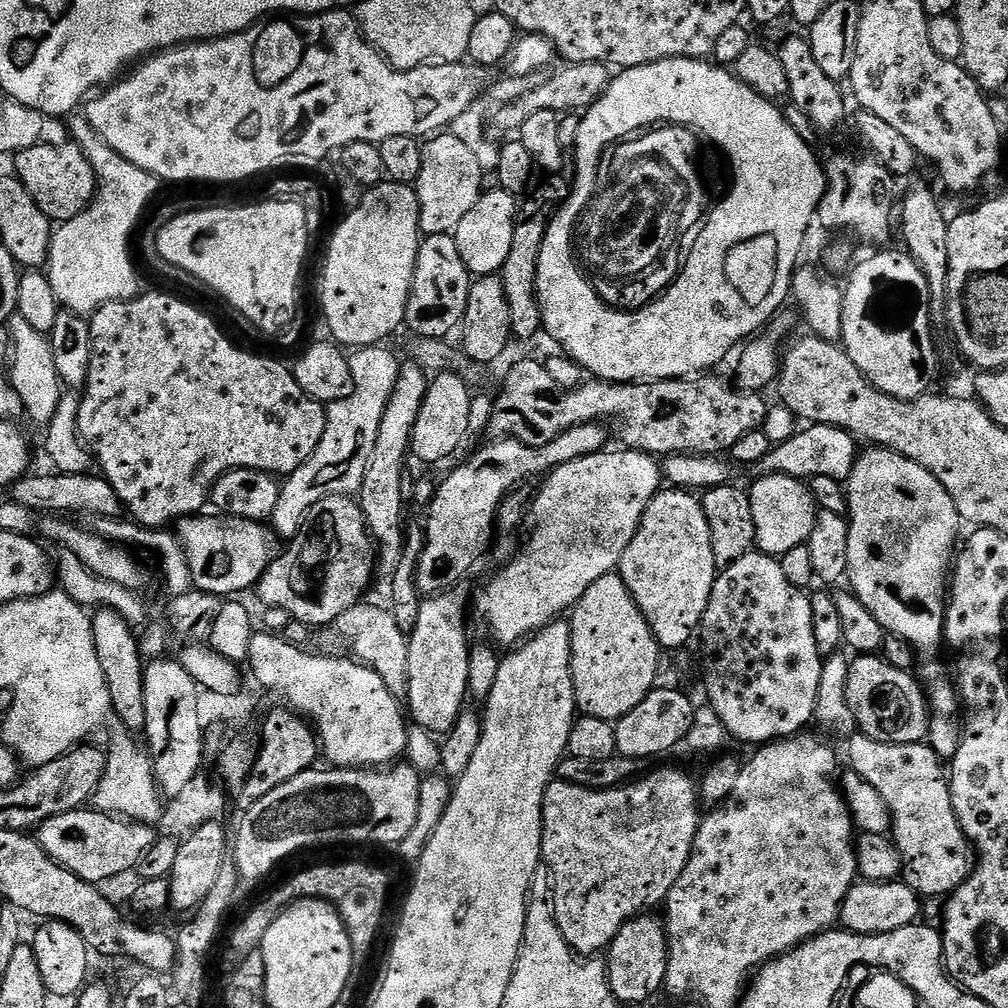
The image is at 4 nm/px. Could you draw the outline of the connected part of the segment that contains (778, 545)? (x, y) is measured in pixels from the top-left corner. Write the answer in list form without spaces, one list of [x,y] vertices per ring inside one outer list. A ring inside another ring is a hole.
[[[764,474],[759,478],[761,480],[752,484],[752,493],[749,491],[746,496],[750,528],[753,533],[756,531],[755,547],[766,556],[780,558],[790,549],[805,543],[804,531],[811,529],[814,519],[813,501],[809,489],[792,476]]]

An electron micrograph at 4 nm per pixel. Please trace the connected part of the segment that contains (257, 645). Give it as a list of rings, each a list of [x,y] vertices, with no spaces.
[[[269,631],[253,632],[246,667],[261,684],[261,689],[284,699],[289,704],[285,705],[305,721],[316,723],[314,732],[323,759],[325,756],[329,765],[349,770],[376,770],[405,755],[409,734],[409,729],[404,728],[405,713],[397,697],[392,696],[373,669],[352,658],[311,656],[303,652],[303,647],[288,644],[279,635],[272,635]]]

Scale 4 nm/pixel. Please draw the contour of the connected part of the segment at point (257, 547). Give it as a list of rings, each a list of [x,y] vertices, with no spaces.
[[[194,514],[190,517],[181,517],[177,521],[178,538],[176,538],[190,570],[191,585],[199,592],[210,593],[217,598],[228,598],[246,589],[253,589],[272,561],[272,554],[268,540],[263,530],[264,526],[257,521],[237,520],[209,514]]]

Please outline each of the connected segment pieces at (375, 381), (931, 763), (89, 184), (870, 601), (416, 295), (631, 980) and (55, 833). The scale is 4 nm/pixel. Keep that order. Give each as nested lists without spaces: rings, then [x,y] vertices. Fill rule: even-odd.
[[[379,344],[359,348],[348,356],[352,380],[350,395],[327,407],[319,444],[307,462],[283,481],[270,524],[285,538],[296,535],[305,513],[318,502],[328,497],[348,496],[359,491],[365,467],[380,433],[385,406],[400,369],[400,362],[384,347],[386,346]]]
[[[856,734],[848,744],[848,760],[851,771],[856,772],[882,798],[888,807],[890,817],[890,836],[900,852],[902,861],[902,880],[921,897],[947,897],[956,891],[968,878],[970,871],[970,845],[964,831],[952,812],[952,799],[948,794],[946,772],[940,769],[941,759],[927,743],[910,745],[888,745],[886,742],[872,741]]]
[[[36,144],[17,151],[14,175],[48,219],[63,222],[77,216],[96,194],[96,175],[85,149],[76,144]]]
[[[887,450],[861,451],[853,459],[846,476],[846,519],[848,545],[846,546],[846,581],[852,587],[851,595],[877,620],[885,633],[900,637],[913,649],[928,652],[941,647],[944,635],[946,607],[946,579],[954,558],[952,539],[956,527],[962,524],[936,477],[922,465],[897,452]]]
[[[424,236],[416,252],[416,265],[412,271],[412,285],[408,290],[408,301],[404,306],[403,327],[409,328],[413,337],[447,337],[447,332],[459,329],[466,310],[466,298],[470,294],[473,277],[462,262],[455,239],[447,236]]]
[[[637,915],[635,920],[627,923],[611,941],[604,956],[608,989],[621,1005],[640,1004],[659,993],[664,984],[667,936],[661,919],[648,915]]]
[[[85,806],[42,822],[35,829],[34,839],[55,864],[87,884],[100,886],[103,880],[112,880],[123,872],[131,873],[142,856],[156,844],[156,830],[151,824],[141,824]]]

